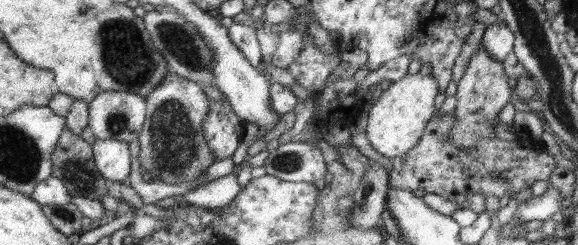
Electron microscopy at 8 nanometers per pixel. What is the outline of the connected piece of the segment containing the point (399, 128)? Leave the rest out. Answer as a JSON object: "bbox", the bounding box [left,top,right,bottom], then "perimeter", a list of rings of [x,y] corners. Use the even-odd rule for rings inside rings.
{"bbox":[366,74,439,159],"perimeter":[[[407,74],[402,80],[393,82],[369,110],[366,137],[371,146],[391,159],[415,148],[426,130],[427,122],[435,114],[433,102],[439,90],[439,82],[432,74]]]}

